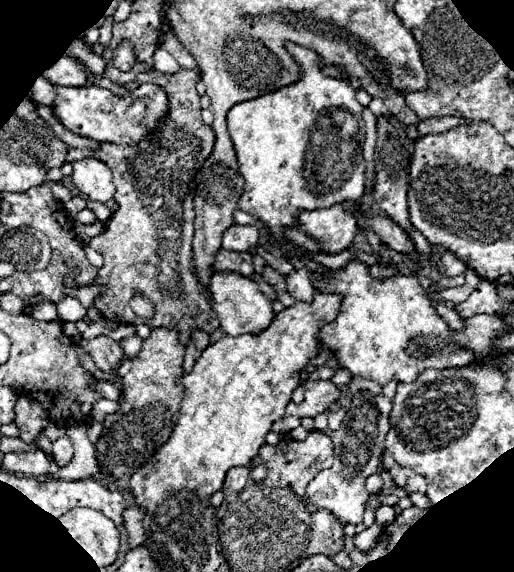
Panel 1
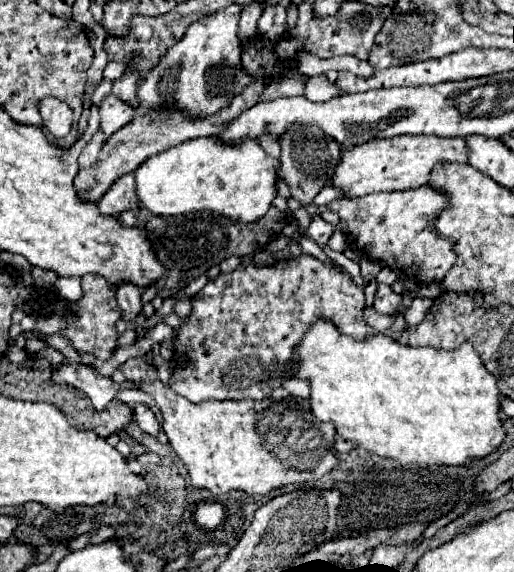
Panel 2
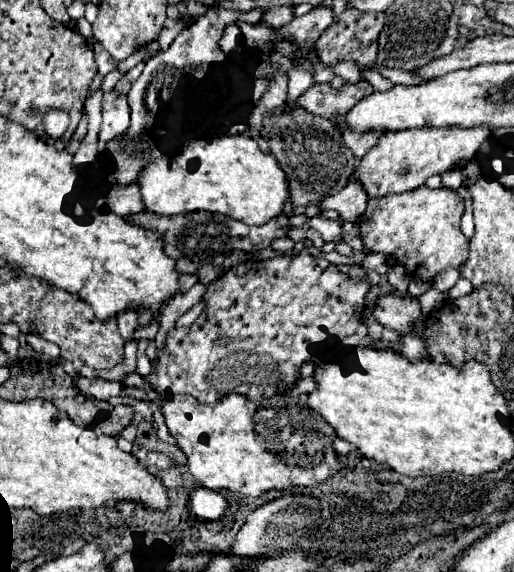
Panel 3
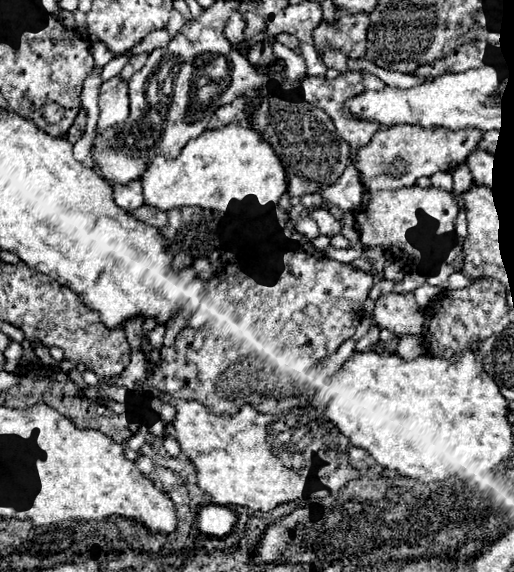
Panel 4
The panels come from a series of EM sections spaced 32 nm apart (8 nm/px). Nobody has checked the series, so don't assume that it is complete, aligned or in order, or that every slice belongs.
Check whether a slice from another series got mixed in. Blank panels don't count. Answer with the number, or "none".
1

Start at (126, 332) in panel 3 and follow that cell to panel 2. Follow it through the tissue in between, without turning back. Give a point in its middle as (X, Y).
(129, 299)

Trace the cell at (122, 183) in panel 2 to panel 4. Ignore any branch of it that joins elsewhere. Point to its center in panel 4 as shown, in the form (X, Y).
(131, 197)

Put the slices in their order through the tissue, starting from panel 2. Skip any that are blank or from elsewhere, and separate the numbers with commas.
2, 3, 4

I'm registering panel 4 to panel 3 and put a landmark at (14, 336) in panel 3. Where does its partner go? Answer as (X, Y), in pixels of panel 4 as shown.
(19, 339)

